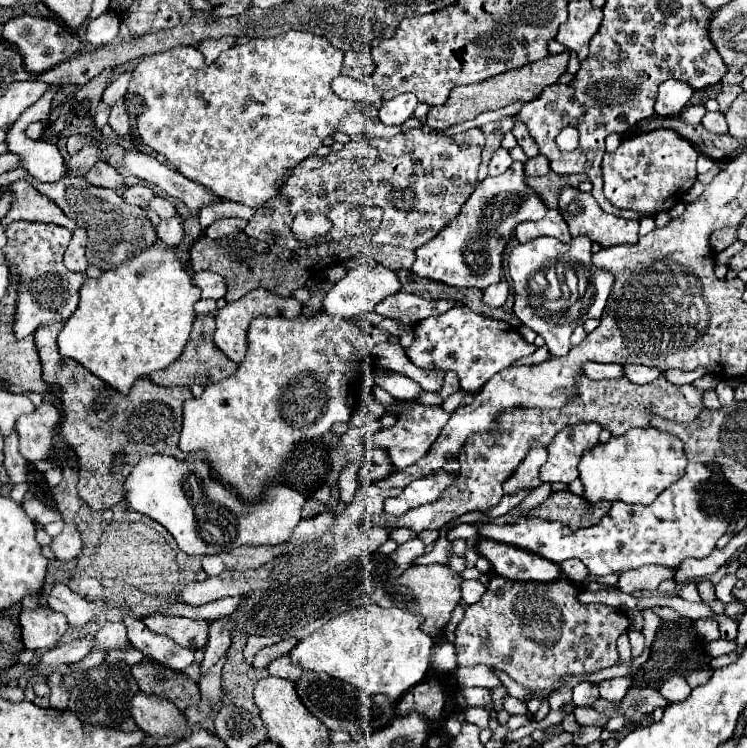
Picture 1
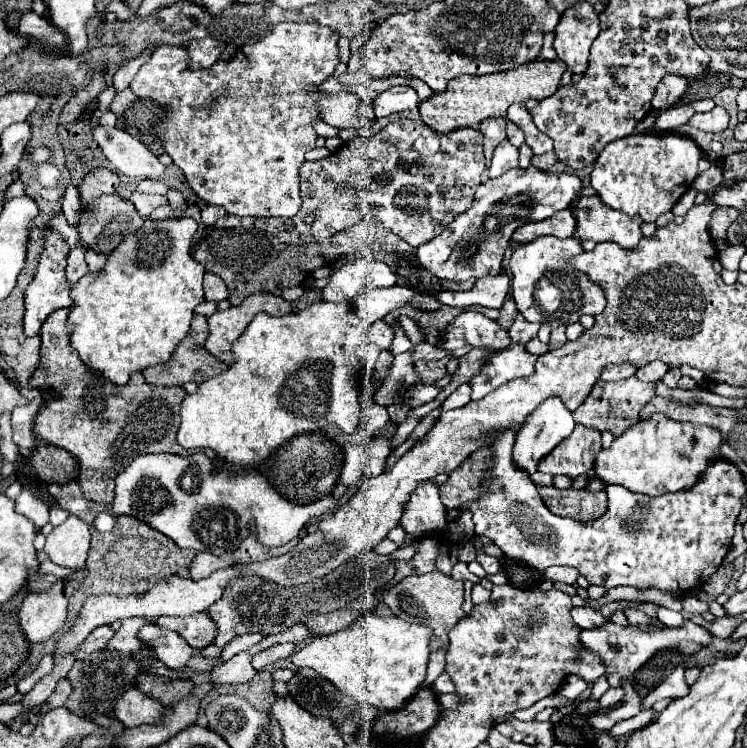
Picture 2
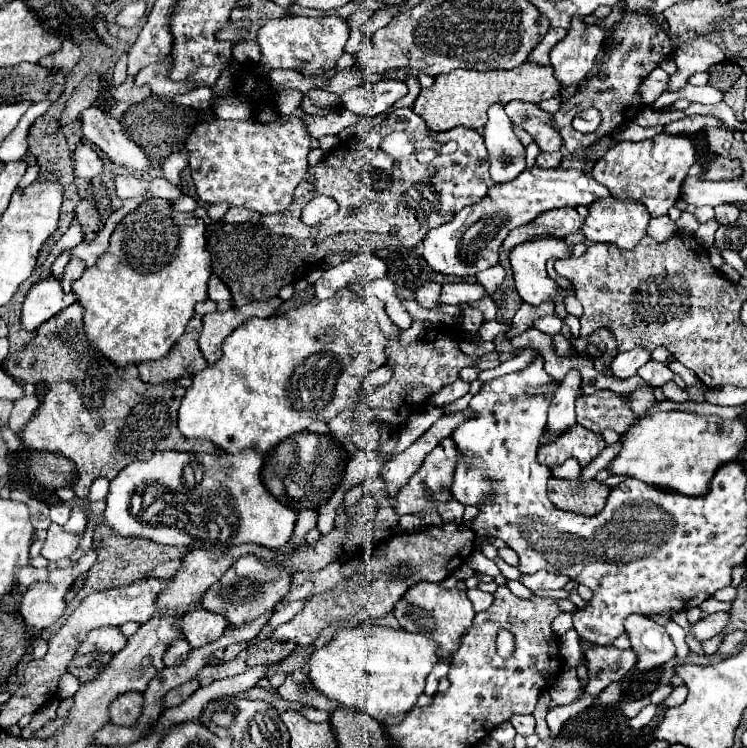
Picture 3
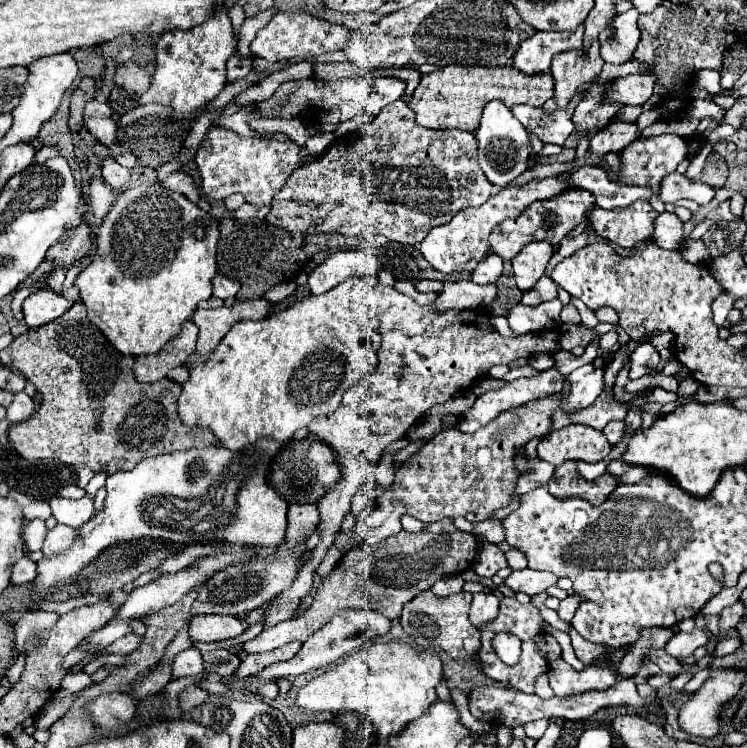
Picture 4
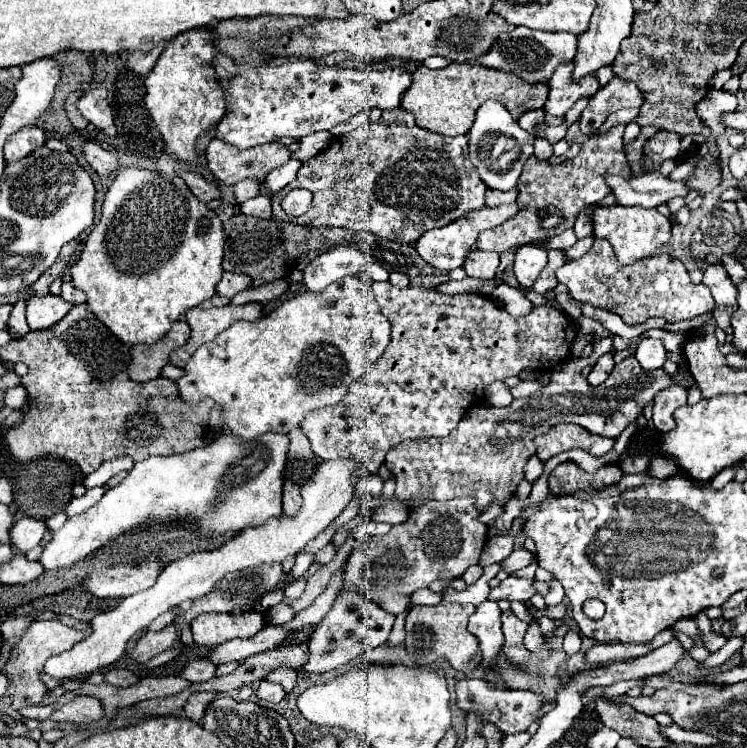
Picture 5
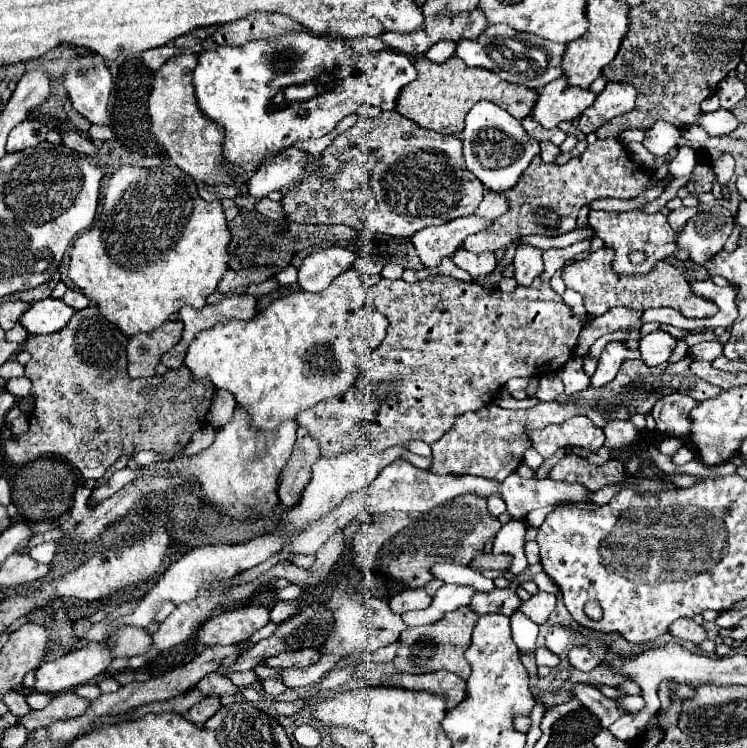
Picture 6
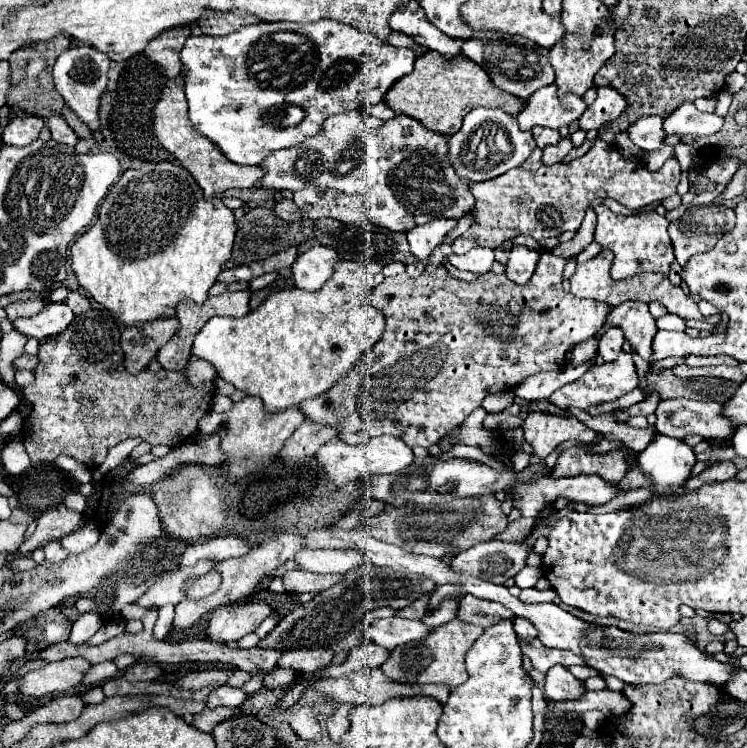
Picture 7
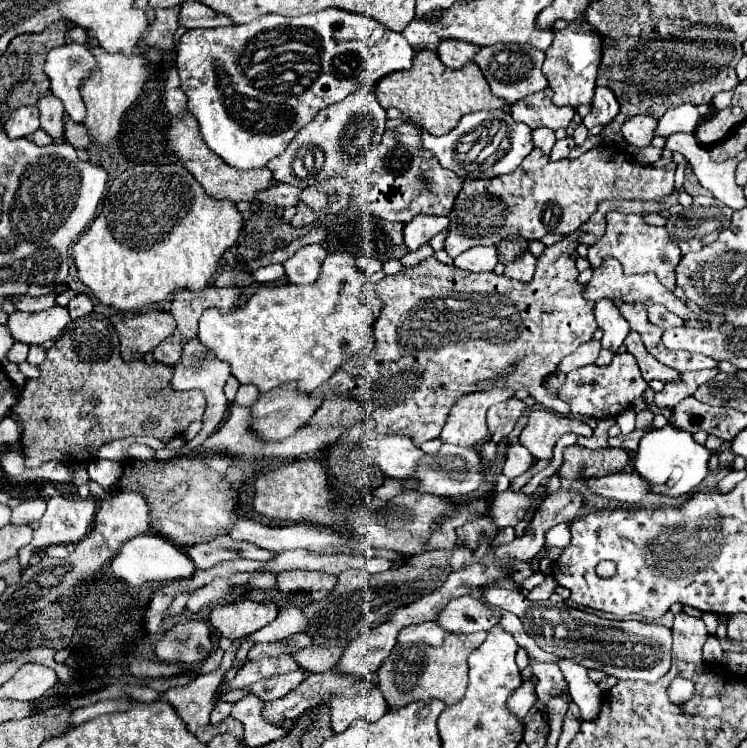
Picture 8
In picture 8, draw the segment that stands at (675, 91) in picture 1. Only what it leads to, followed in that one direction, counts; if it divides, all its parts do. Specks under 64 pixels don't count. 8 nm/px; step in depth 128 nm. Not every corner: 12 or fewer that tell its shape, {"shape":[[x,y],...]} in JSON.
{"shape":[[596,88],[586,128],[604,126],[620,112],[610,88]]}

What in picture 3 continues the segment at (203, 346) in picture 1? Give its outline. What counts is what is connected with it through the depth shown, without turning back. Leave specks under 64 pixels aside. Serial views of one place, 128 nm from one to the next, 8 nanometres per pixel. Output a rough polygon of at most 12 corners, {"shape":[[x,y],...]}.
{"shape":[[194,316],[176,346],[138,366],[148,384],[196,376],[208,366],[198,350],[202,318]]}

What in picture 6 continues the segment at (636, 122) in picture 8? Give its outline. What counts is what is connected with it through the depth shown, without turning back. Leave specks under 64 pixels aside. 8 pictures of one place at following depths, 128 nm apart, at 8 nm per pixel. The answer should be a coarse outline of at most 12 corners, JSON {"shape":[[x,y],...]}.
{"shape":[[666,122],[646,130],[644,146],[666,156],[680,144],[680,130]]}

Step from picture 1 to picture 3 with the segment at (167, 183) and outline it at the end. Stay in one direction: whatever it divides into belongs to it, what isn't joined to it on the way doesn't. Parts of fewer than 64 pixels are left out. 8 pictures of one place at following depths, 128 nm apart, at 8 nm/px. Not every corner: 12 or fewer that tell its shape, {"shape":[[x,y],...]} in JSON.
{"shape":[[98,108],[82,112],[82,132],[114,164],[148,170],[144,150]]}

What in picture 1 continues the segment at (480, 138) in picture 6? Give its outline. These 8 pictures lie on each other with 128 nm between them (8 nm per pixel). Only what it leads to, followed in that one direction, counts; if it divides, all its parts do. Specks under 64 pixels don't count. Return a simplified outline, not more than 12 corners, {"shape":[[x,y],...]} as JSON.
{"shape":[[498,148],[488,164],[488,174],[504,174],[512,164],[508,150]]}

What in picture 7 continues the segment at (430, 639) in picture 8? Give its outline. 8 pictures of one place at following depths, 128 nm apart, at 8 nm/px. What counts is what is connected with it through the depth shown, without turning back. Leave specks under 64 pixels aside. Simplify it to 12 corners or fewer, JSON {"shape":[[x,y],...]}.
{"shape":[[366,618],[364,636],[394,650],[430,630],[420,620]]}

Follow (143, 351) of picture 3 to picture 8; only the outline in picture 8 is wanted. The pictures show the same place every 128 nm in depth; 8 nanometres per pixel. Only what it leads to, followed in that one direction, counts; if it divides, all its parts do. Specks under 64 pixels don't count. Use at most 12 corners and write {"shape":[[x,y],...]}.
{"shape":[[138,164],[72,246],[106,306],[210,286],[242,214]]}

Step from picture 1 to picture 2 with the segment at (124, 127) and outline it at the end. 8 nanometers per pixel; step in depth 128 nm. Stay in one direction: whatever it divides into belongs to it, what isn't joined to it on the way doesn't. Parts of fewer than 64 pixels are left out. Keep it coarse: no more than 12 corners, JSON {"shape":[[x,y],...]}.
{"shape":[[122,90],[114,96],[110,110],[122,116],[130,102],[136,100],[132,90]]}

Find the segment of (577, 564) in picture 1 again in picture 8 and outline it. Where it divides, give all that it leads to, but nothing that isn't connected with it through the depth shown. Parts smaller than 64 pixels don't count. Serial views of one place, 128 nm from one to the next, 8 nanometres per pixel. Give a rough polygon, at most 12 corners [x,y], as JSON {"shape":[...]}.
{"shape":[[460,596],[438,614],[446,632],[490,630],[500,616],[472,596]]}

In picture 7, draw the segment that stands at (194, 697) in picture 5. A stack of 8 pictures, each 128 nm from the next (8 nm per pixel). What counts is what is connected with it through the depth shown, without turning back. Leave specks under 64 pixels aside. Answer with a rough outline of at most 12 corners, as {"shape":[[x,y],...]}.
{"shape":[[226,706],[204,708],[194,716],[192,726],[212,732],[216,722],[232,716]]}

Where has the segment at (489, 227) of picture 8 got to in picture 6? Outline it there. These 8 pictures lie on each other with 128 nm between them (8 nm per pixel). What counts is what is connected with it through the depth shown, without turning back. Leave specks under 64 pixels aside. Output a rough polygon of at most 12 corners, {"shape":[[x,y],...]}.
{"shape":[[618,138],[566,164],[536,156],[510,210],[464,240],[496,252],[576,228],[594,198],[656,186]]}

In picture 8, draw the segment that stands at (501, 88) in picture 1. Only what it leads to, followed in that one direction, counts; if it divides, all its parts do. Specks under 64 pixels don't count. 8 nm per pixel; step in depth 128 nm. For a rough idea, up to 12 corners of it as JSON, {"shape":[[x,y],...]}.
{"shape":[[434,50],[382,78],[376,98],[434,136],[468,112],[508,106],[476,62],[450,70]]}

